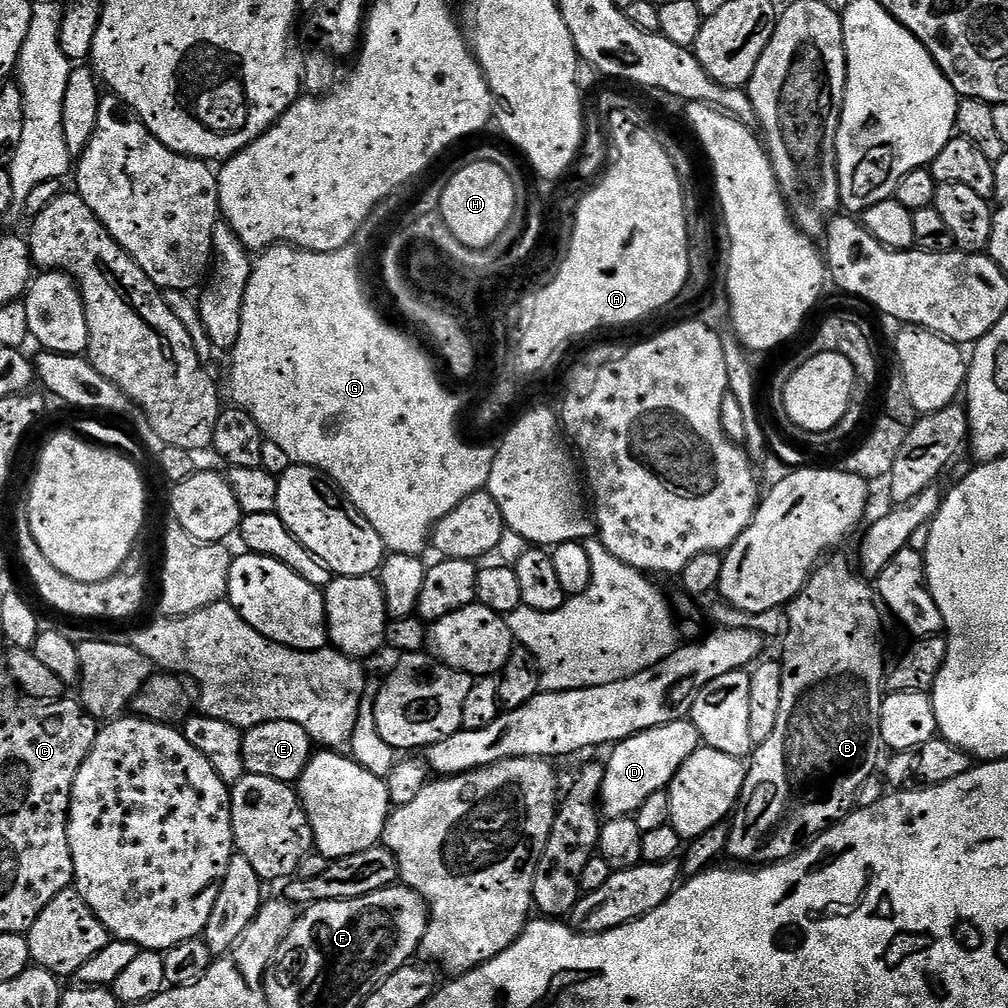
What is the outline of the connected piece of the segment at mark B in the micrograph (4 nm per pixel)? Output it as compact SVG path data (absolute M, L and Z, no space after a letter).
M835 556L813 571L804 589L786 608L788 637L784 640L784 681L778 722L770 738L755 745L750 757L752 765L747 765L744 788L728 830L727 855L745 860L748 866L774 864L795 856L801 846L832 825L839 824L853 811L863 783L878 772L876 763L882 753L880 711L885 697L886 675L885 613L875 587L854 564L852 569L850 561Z

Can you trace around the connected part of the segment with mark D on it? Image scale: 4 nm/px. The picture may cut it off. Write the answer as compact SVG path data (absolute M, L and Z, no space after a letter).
M691 719L675 720L663 728L651 728L621 740L611 749L604 764L604 782L599 807L605 817L632 816L650 798L650 794L663 792L671 784L674 774L702 747L698 730Z

